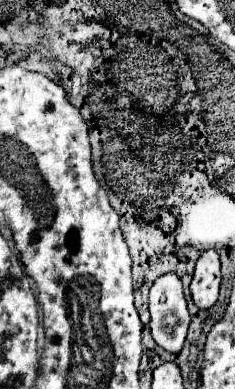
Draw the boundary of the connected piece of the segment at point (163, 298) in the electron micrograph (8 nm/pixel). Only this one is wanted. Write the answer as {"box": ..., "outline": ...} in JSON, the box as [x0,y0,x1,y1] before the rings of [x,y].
{"box":[149,273,191,353],"outline":[[[175,273],[161,275],[149,291],[151,335],[159,347],[179,353],[191,323],[181,279]]]}

